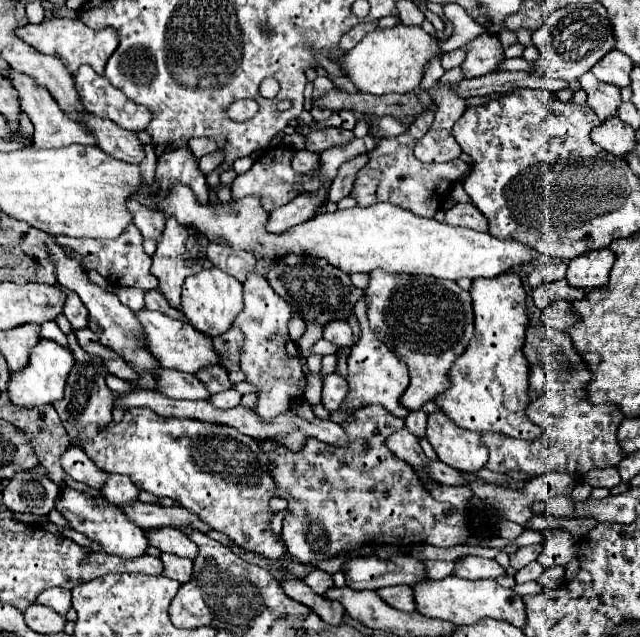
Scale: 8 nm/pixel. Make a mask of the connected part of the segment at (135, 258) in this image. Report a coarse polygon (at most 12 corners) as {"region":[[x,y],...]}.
{"region":[[130,225],[108,241],[58,243],[114,287],[158,289],[142,235]]}

